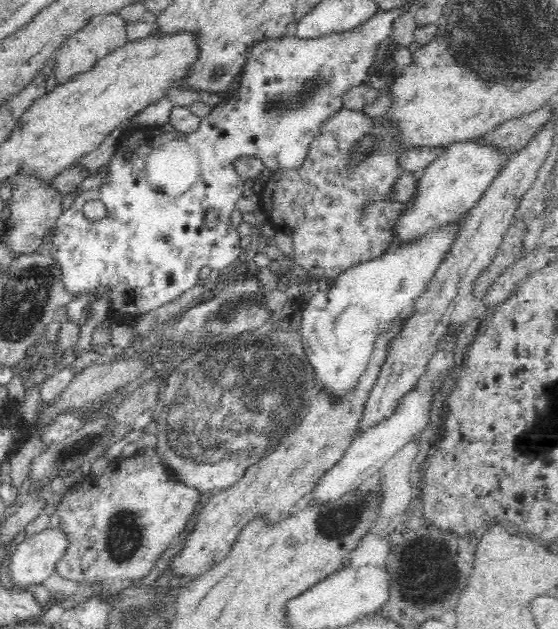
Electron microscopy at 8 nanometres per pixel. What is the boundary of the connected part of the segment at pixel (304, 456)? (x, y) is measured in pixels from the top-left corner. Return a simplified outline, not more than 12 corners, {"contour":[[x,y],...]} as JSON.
{"contour":[[403,319],[375,344],[353,392],[322,390],[271,454],[214,491],[169,572],[221,562],[260,518],[296,511],[350,446]]}

